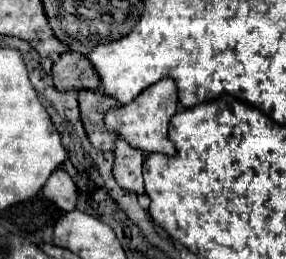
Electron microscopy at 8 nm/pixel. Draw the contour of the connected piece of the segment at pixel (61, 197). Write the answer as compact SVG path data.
M60 166L56 168L48 182L44 184L42 188L42 194L52 200L56 206L60 206L62 210L74 210L74 204L76 204L76 186L72 182L72 178L68 176L68 172Z

